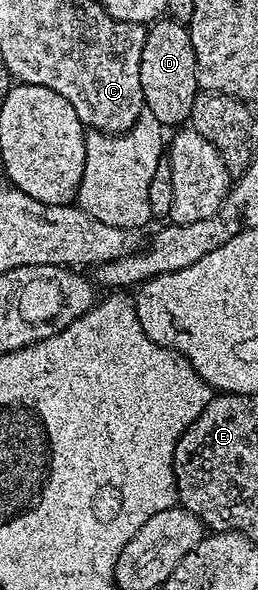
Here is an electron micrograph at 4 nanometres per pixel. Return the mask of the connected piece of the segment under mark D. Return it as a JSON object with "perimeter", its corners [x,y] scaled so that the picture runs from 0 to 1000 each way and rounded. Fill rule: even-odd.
{"perimeter":[[[616,32],[570,47],[558,93],[543,93],[543,147],[558,185],[585,190],[632,215],[690,215],[733,207],[744,175],[775,153],[760,93],[744,86],[744,66],[725,44],[690,36]]]}

